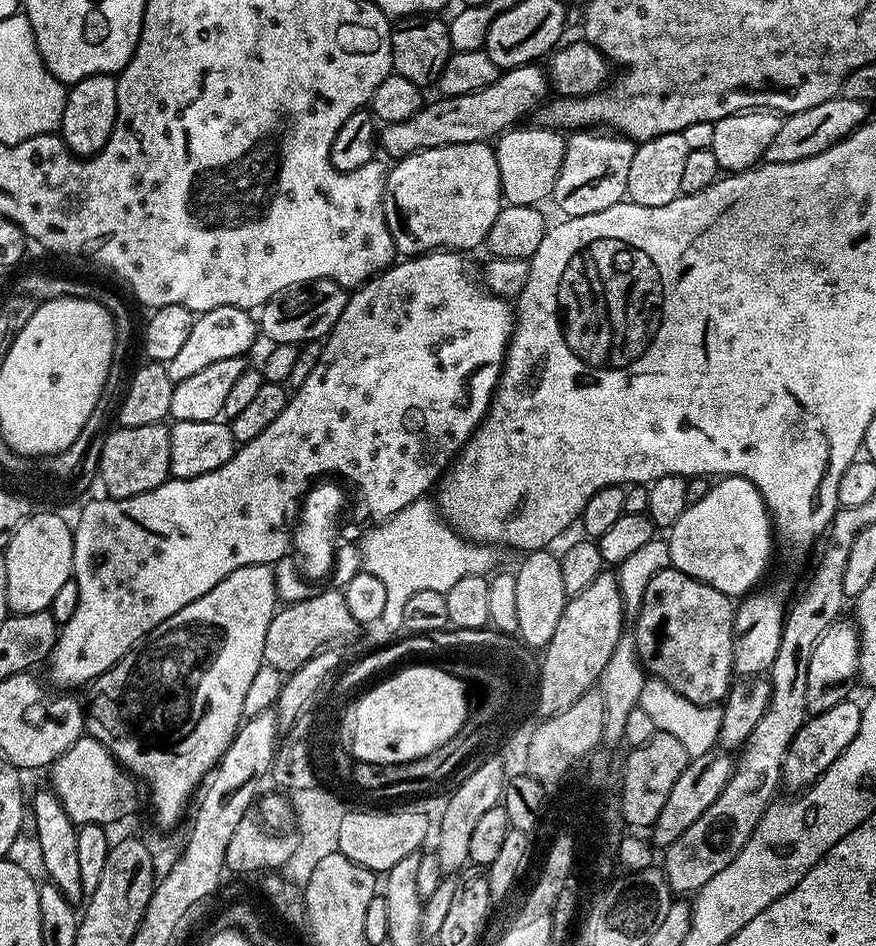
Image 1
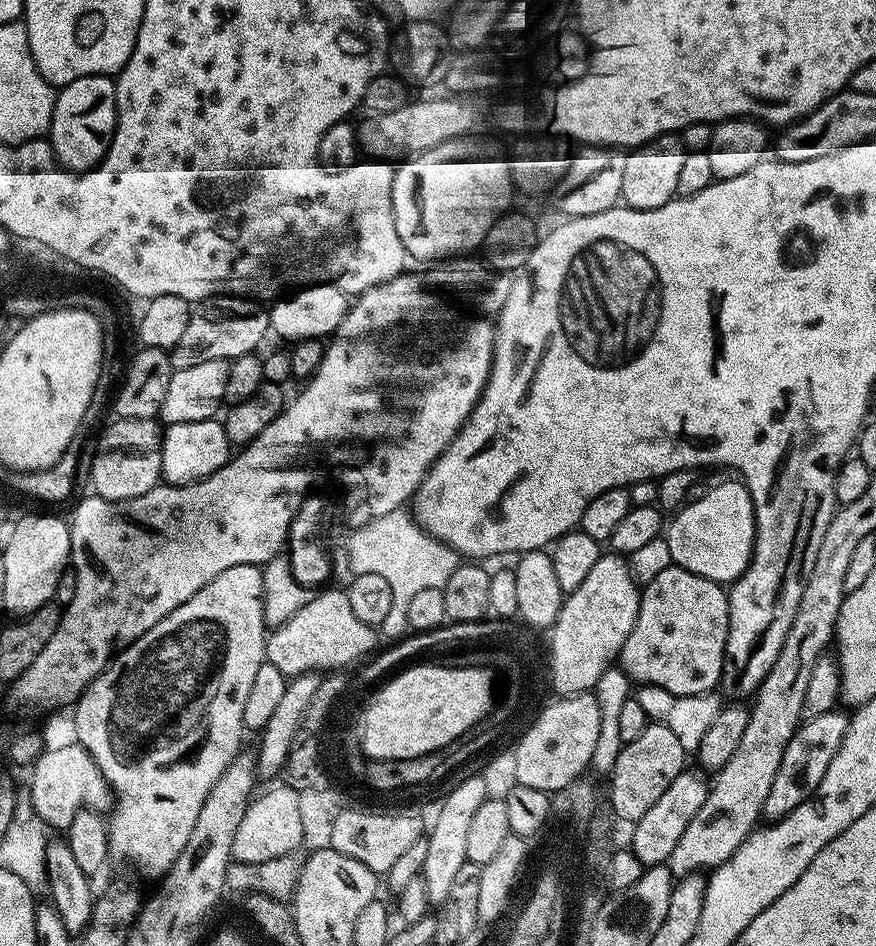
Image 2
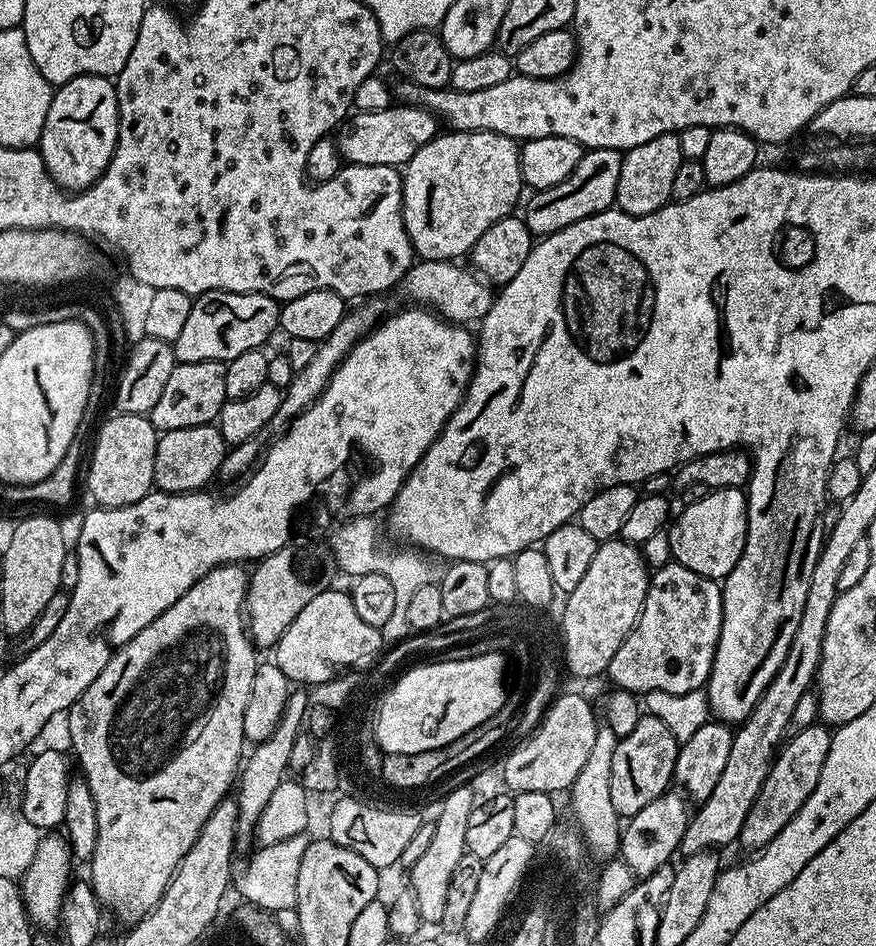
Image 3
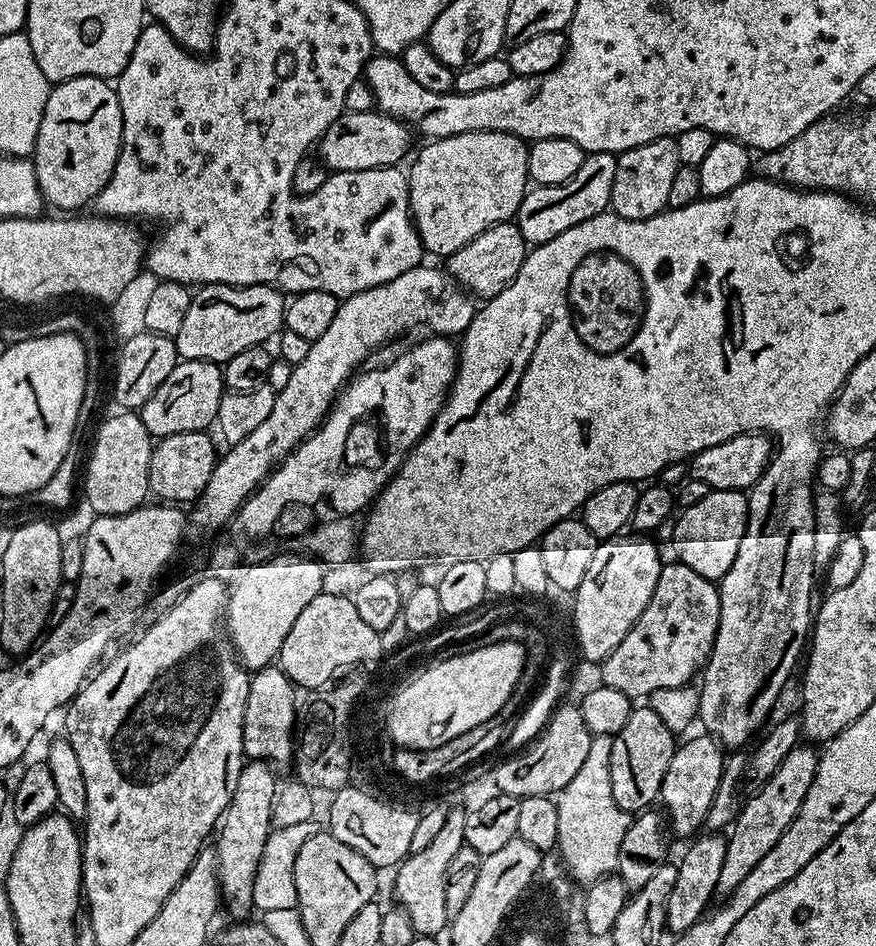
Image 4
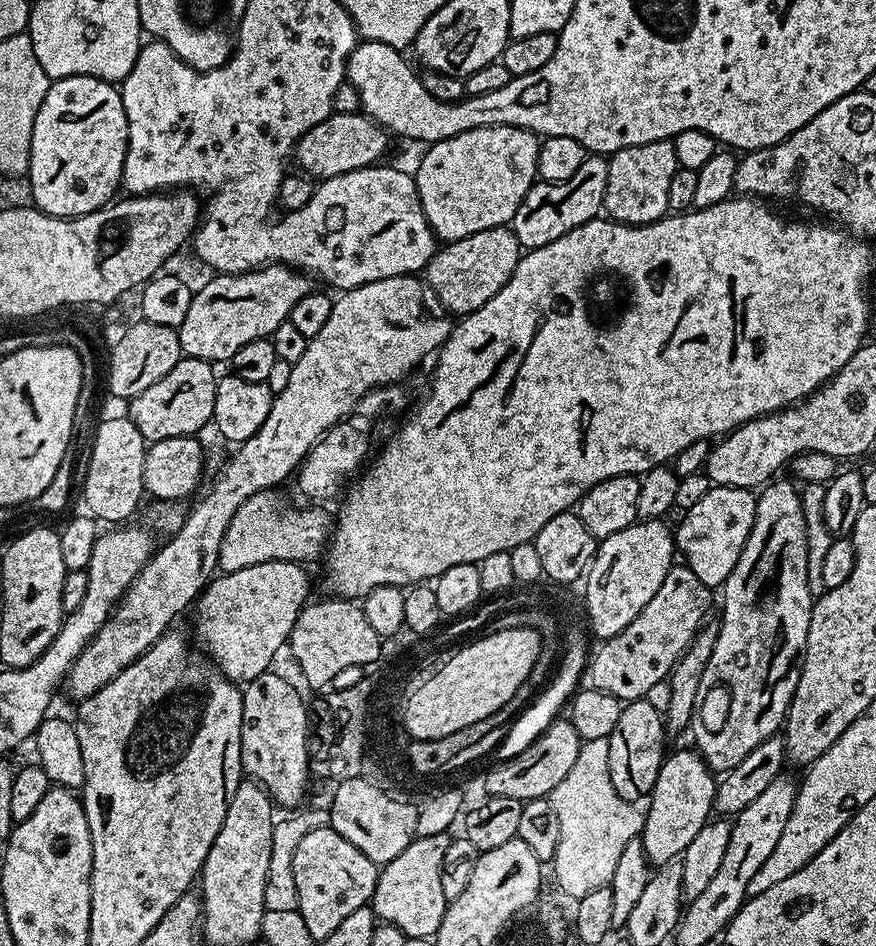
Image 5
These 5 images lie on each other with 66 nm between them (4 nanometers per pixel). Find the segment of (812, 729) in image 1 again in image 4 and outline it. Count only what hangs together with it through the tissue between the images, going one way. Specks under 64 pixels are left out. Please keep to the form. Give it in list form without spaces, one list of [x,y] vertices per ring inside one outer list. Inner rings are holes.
[[[798,746],[794,750],[790,750],[790,754],[786,754],[786,759],[782,761],[782,766],[778,766],[778,770],[774,770],[770,779],[765,784],[759,785],[753,791],[756,793],[749,800],[745,799],[741,803],[740,812],[732,821],[730,831],[726,836],[728,842],[726,862],[722,862],[722,874],[718,874],[717,893],[727,894],[738,890],[738,886],[746,878],[746,874],[750,874],[750,870],[754,870],[754,866],[758,866],[758,862],[762,862],[762,858],[766,858],[766,854],[770,854],[770,850],[774,850],[778,838],[782,838],[782,834],[790,826],[790,822],[794,822],[794,818],[814,782],[814,774],[820,761],[817,749],[812,748],[815,747]]]

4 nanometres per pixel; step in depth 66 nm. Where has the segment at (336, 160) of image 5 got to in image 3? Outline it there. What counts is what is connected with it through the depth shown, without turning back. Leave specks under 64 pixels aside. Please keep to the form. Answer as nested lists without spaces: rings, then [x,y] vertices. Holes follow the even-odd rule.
[[[401,103],[386,110],[374,110],[373,112],[356,112],[349,115],[343,121],[340,133],[334,136],[336,147],[340,150],[340,155],[348,164],[365,164],[366,166],[404,166],[409,160],[414,158],[422,146],[426,146],[438,135],[437,117],[426,108]]]

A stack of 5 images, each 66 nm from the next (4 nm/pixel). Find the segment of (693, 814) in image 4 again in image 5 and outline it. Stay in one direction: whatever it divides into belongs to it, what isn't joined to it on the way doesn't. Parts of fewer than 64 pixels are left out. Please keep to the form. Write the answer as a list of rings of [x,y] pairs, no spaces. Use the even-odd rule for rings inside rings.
[[[691,747],[688,748],[680,748],[677,752],[669,751],[665,755],[658,770],[658,782],[654,782],[652,795],[646,800],[648,808],[644,812],[642,839],[648,863],[653,866],[677,859],[714,812],[717,777],[704,757]]]

